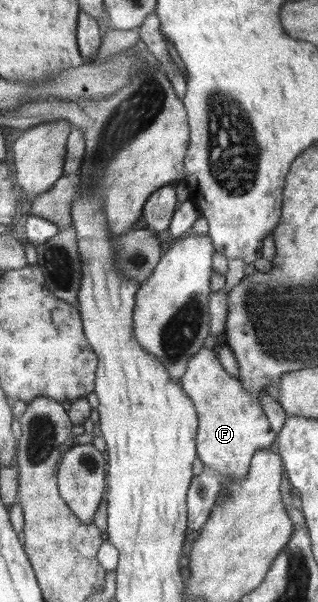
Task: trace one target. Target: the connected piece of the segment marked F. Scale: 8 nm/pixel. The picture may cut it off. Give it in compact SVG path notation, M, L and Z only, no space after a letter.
M198 349L188 360L186 370L179 382L184 394L191 400L197 414L195 438L196 458L219 472L228 480L240 480L247 472L251 456L260 449L273 449L275 433L268 427L268 421L260 409L258 401L241 387L238 379L231 378L222 370L214 350Z

